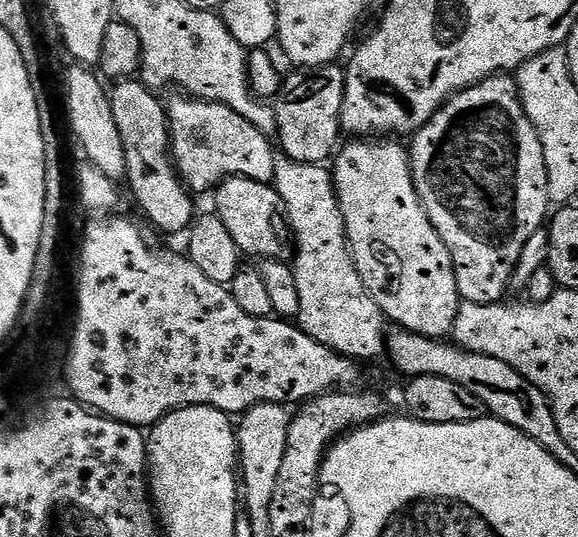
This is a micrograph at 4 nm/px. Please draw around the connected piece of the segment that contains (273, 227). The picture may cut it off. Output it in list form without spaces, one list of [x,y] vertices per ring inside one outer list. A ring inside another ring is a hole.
[[[229,176],[216,187],[214,197],[214,212],[222,224],[226,224],[230,236],[234,236],[234,244],[238,244],[241,255],[256,258],[252,260],[276,258],[280,262],[288,262],[293,257],[294,235],[288,225],[286,204],[282,204],[282,196],[278,196],[275,185]]]

